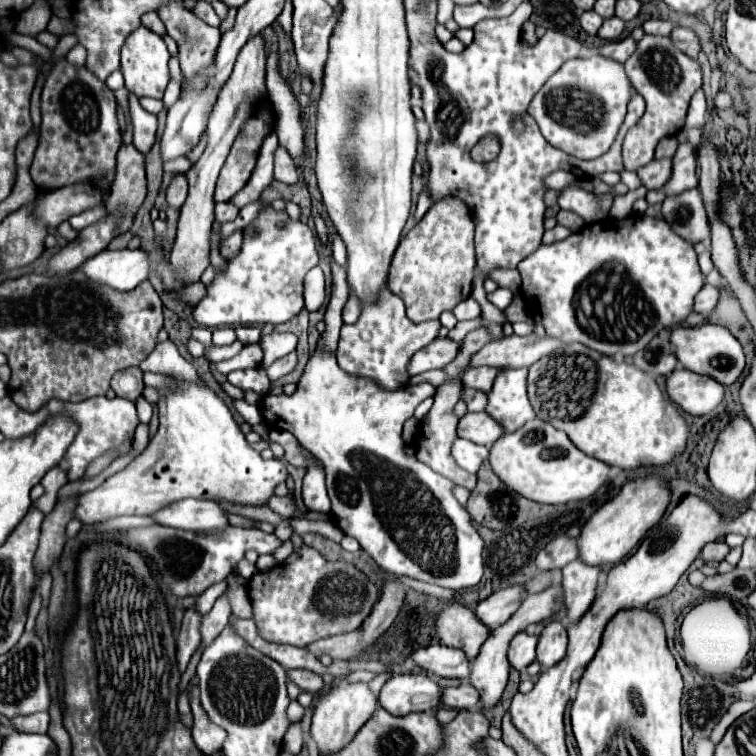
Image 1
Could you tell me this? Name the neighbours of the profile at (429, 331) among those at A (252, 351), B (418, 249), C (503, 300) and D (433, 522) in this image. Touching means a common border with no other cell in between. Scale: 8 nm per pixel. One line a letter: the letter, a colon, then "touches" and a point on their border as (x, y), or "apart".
A: apart
B: touches (405, 310)
C: apart
D: touches (365, 378)

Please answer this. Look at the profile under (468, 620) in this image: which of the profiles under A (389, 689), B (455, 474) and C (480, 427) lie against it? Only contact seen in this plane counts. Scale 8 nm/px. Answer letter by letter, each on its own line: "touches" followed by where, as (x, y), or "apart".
A: apart
B: apart
C: apart

